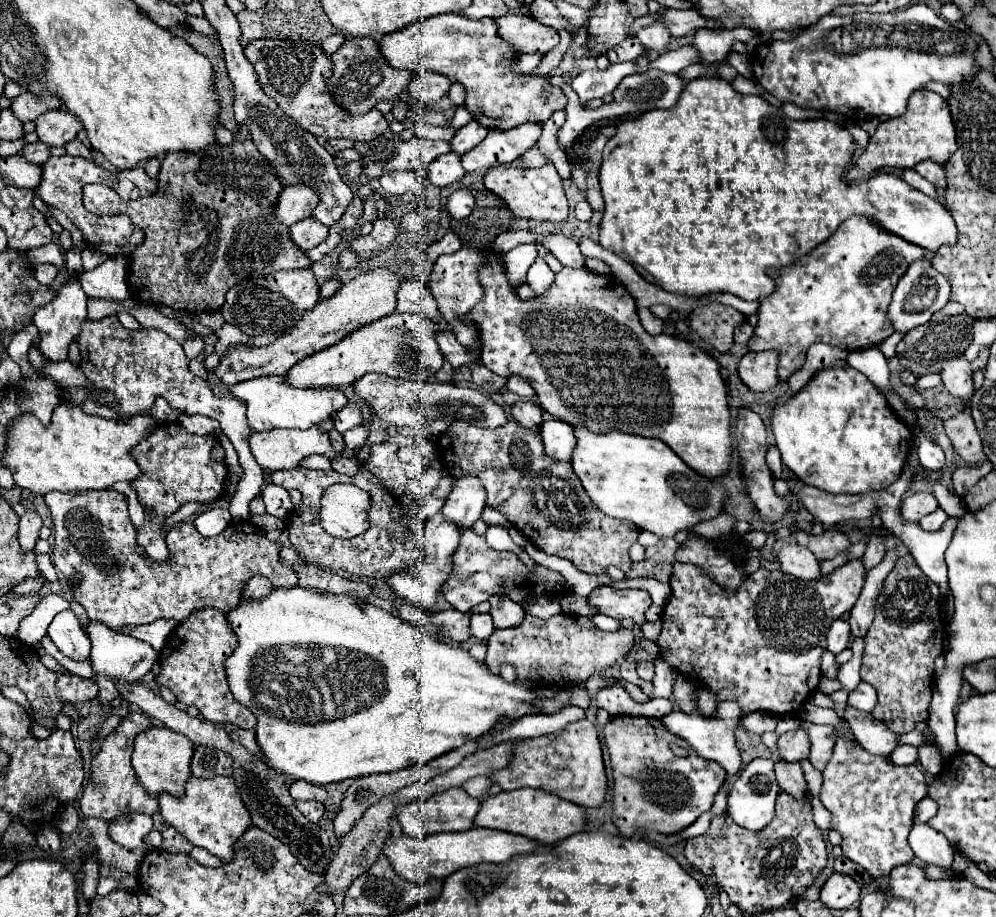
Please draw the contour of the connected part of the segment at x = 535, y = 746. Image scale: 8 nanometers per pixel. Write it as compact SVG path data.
M588 719L570 723L564 731L554 735L526 739L522 743L518 741L514 761L508 767L490 775L490 779L492 783L498 783L504 791L514 791L520 787L536 787L560 799L568 799L580 807L602 805L608 787L598 731Z

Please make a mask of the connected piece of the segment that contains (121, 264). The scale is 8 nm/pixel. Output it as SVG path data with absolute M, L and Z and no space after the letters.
M108 257L94 271L84 271L80 275L80 285L84 293L92 299L108 299L108 301L124 301L128 297L128 281L126 281L126 257Z

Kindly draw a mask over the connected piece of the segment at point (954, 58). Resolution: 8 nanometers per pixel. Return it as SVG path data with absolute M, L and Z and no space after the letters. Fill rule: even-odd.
M910 5L908 9L892 13L854 13L842 17L826 15L792 41L768 41L760 45L754 53L756 63L752 61L752 69L756 81L780 101L790 101L804 109L830 109L860 121L862 115L902 115L910 93L932 81L956 85L972 79L978 71L974 59L976 49L978 45L970 33L964 35L964 31L952 27L928 5ZM918 43L930 43L930 53L920 51Z

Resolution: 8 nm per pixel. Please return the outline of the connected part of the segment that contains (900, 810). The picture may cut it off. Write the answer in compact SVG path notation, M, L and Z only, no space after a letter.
M836 731L834 753L822 777L820 801L832 813L832 829L842 833L842 851L850 861L862 865L874 879L884 879L896 865L914 859L908 833L914 807L926 795L918 765L894 765L890 757L872 755L858 741Z

